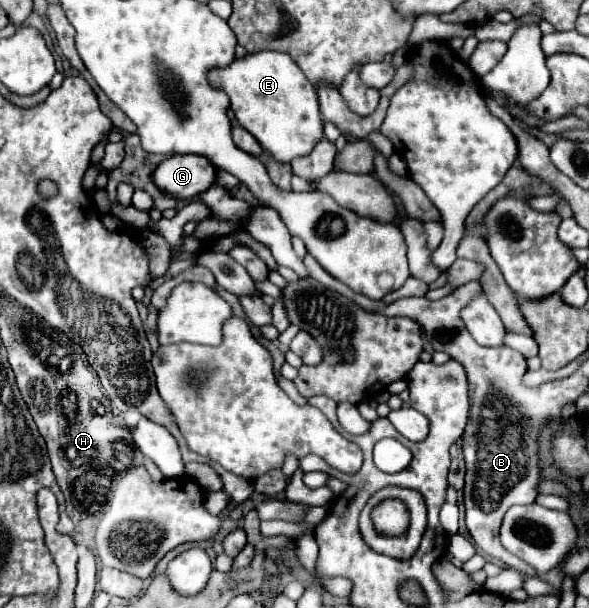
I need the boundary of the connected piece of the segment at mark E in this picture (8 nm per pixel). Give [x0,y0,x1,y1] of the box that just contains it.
[209,51,323,163]

